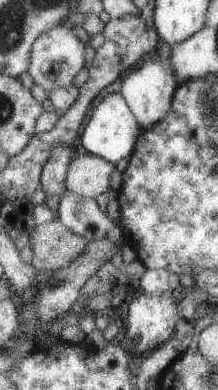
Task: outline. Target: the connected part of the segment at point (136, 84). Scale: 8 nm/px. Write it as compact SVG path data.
M157 59L143 63L141 68L136 69L122 81L120 92L135 113L142 131L152 129L163 119L166 119L172 109L173 99L176 90L179 89L179 84L174 68L169 64L160 63Z

